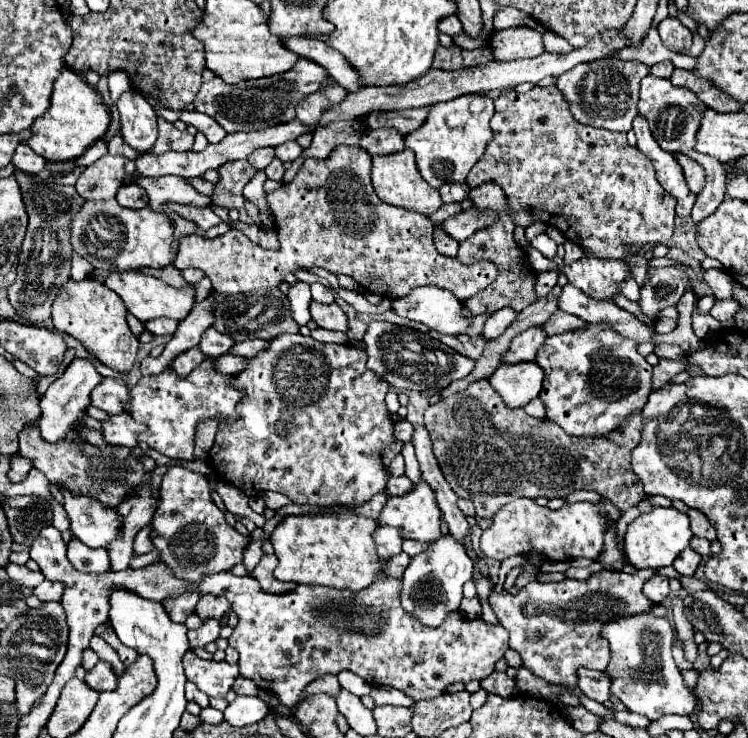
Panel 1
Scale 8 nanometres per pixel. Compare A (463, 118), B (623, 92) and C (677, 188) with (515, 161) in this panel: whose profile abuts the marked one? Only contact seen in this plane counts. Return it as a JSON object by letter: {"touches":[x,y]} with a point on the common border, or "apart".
{"A":{"touches":[487,145]},"B":{"touches":[580,122]},"C":{"touches":[656,177]}}

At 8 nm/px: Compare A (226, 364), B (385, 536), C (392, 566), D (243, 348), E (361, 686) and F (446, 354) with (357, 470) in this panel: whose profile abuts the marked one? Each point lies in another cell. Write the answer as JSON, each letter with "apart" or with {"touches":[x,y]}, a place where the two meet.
{"A":{"touches":[243,369]},"B":"apart","C":"apart","D":{"touches":[261,351]},"E":"apart","F":{"touches":[371,369]}}

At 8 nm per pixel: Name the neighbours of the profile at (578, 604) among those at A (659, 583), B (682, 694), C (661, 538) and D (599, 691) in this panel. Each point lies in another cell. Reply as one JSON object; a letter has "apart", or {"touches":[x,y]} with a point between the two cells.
{"A":{"touches":[644,593]},"B":{"touches":[605,639]},"C":{"touches":[648,568]},"D":{"touches":[586,667]}}

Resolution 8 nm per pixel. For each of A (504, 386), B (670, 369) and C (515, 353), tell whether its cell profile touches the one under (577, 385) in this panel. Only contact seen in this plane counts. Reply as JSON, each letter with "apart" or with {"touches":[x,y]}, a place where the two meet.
{"A":{"touches":[543,376]},"B":{"touches":[651,378]},"C":{"touches":[538,348]}}

